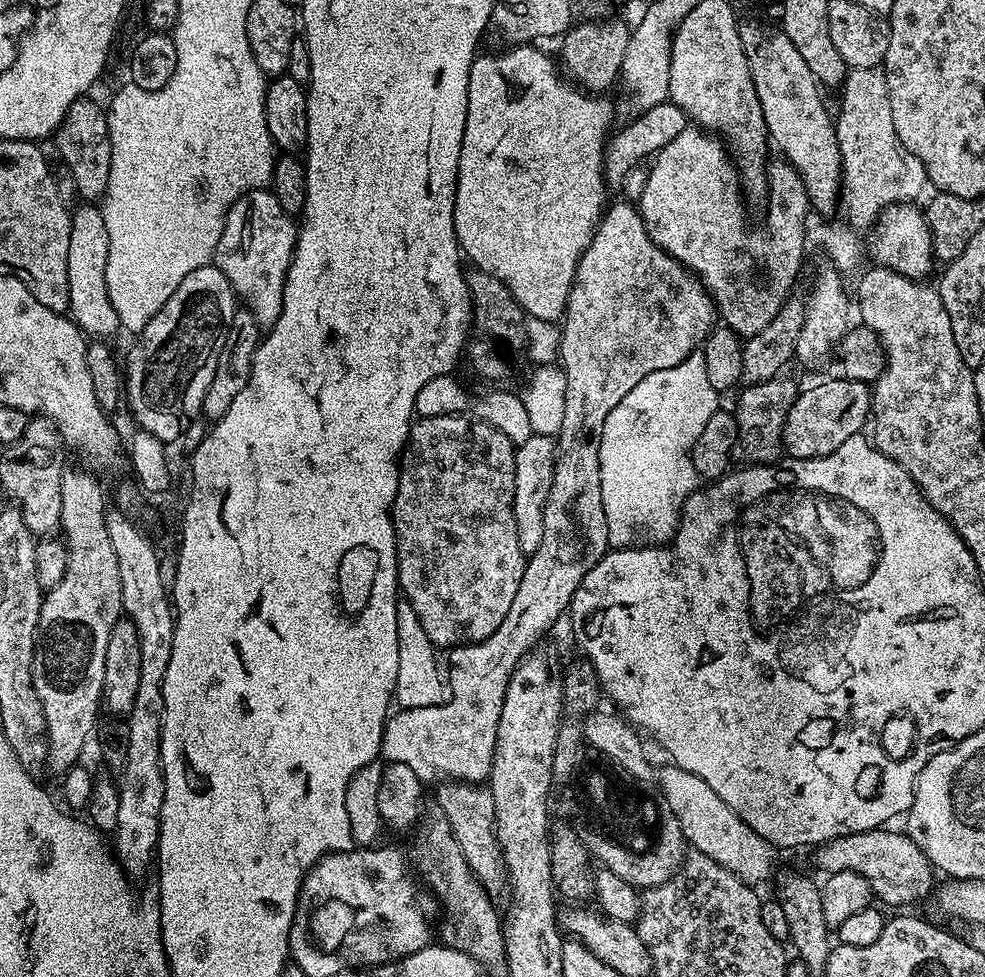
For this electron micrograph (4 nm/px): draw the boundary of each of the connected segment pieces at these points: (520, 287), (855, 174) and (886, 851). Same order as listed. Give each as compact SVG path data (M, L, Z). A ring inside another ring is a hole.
M532 44L508 46L505 52L497 56L477 55L470 66L470 82L468 83L468 109L466 110L466 130L462 134L462 150L458 158L458 174L456 175L456 205L454 206L454 230L456 240L460 243L460 251L465 257L473 260L475 267L481 272L498 278L508 288L508 293L515 298L521 309L533 320L556 322L564 315L564 307L576 277L576 267L580 264L582 254L590 246L592 236L600 225L600 217L606 211L604 204L604 146L608 143L613 131L612 104L604 94L593 94L577 86L567 75L562 74L557 61L552 60Z
M883 67L849 68L842 85L844 93L840 96L840 113L834 116L836 125L836 141L840 147L840 190L838 193L838 208L848 219L852 228L871 229L880 213L887 210L891 204L919 201L924 187L929 187L930 181L922 162L902 146L902 138L898 138L898 130L894 130L894 114L890 110L890 90L886 86L886 74Z
M891 827L875 828L858 834L843 836L819 845L815 849L816 864L824 874L854 870L870 882L872 895L881 905L889 904L892 910L900 910L903 904L912 904L923 896L931 897L934 892L932 875L934 869L926 854L903 831L891 832Z

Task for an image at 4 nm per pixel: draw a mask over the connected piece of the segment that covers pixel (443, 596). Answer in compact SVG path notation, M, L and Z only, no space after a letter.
M468 414L458 416L422 416L409 427L408 440L400 453L400 481L396 497L392 503L392 525L396 535L396 583L405 600L414 608L418 621L426 636L437 649L448 650L461 642L485 640L498 626L502 626L502 618L510 610L514 602L514 594L518 594L518 582L522 582L522 574L526 563L526 554L518 542L518 526L514 518L514 462L517 445L513 444L502 430L490 426L486 422L473 418Z

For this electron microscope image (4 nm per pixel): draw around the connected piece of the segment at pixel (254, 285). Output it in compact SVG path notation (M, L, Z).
M256 188L252 192L247 192L244 196L239 196L232 203L232 209L224 219L224 229L216 237L216 254L214 263L222 274L230 282L232 291L236 293L241 301L246 303L247 311L256 316L256 321L261 326L271 326L278 318L282 310L282 294L284 293L284 283L288 267L292 261L292 255L296 249L296 234L298 228L293 217L278 206L278 198L272 191L263 188Z

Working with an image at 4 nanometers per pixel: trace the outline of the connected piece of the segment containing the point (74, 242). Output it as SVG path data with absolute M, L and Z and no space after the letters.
M82 204L80 208L71 213L70 247L69 257L67 258L67 282L69 283L70 302L69 315L78 328L87 337L96 340L108 340L116 332L119 333L120 319L117 311L114 310L110 302L109 291L106 290L106 259L109 258L109 235L106 229L106 222L103 211L94 204Z

